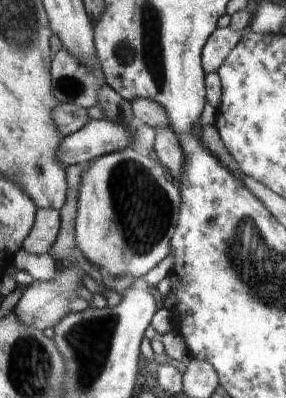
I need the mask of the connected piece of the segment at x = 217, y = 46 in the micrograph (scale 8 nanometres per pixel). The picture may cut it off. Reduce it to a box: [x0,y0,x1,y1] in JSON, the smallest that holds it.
[204,27,242,73]

